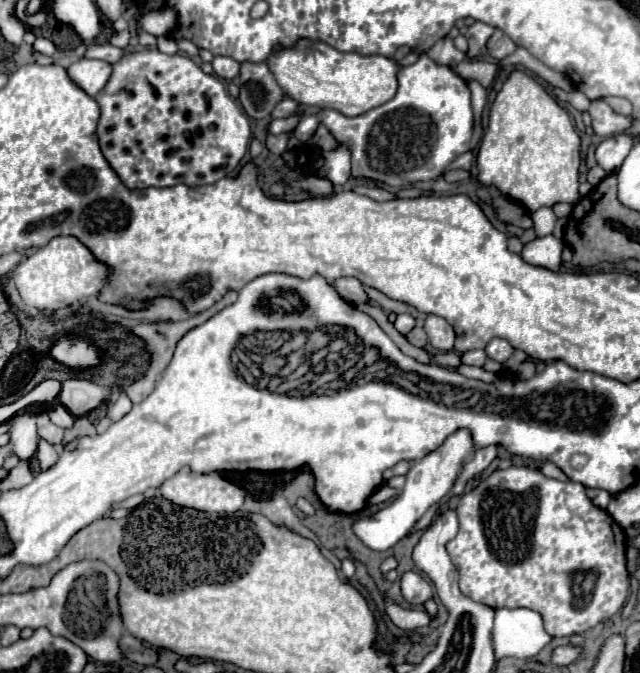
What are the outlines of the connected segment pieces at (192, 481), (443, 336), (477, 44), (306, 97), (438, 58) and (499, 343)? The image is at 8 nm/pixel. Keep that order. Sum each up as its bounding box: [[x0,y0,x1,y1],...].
[[160,468,244,514],[424,314,454,352],[466,22,494,56],[266,38,402,118],[428,36,464,68],[484,338,514,362]]

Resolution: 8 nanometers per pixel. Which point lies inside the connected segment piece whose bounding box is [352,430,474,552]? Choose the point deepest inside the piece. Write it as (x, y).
(427, 481)

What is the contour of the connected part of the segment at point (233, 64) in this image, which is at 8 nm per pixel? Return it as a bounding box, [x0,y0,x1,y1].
[212,56,240,80]

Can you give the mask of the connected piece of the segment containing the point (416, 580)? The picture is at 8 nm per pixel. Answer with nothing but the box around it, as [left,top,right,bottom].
[400,572,434,606]

